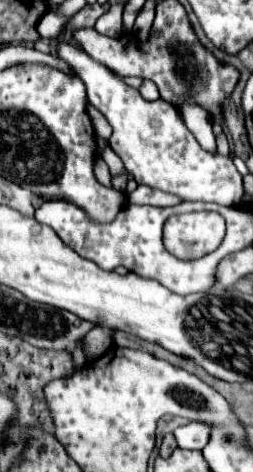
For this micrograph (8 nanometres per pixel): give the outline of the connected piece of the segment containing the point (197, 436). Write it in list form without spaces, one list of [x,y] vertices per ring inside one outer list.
[[[187,423],[177,427],[173,435],[181,449],[203,449],[209,439],[209,427],[201,423]]]

